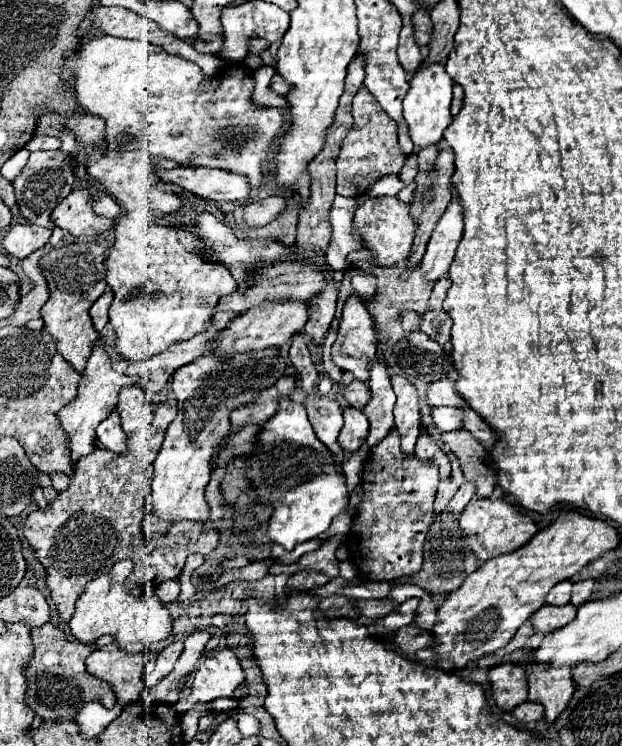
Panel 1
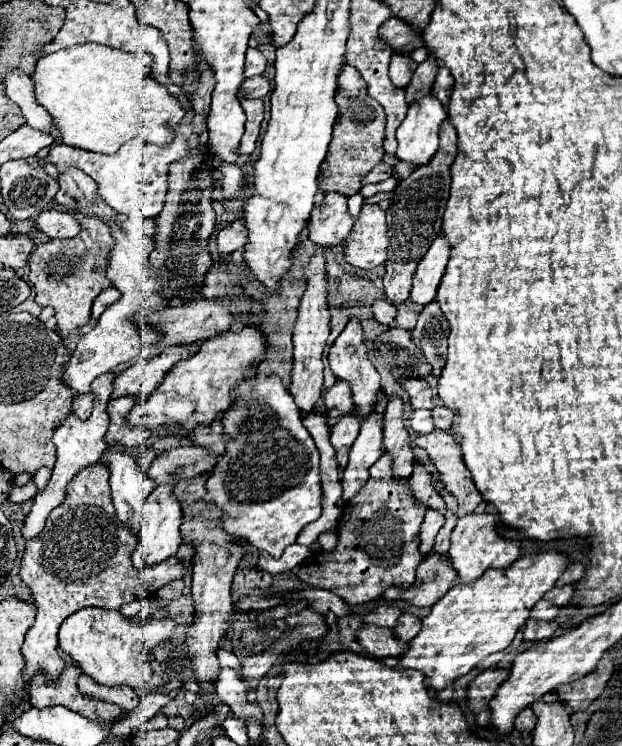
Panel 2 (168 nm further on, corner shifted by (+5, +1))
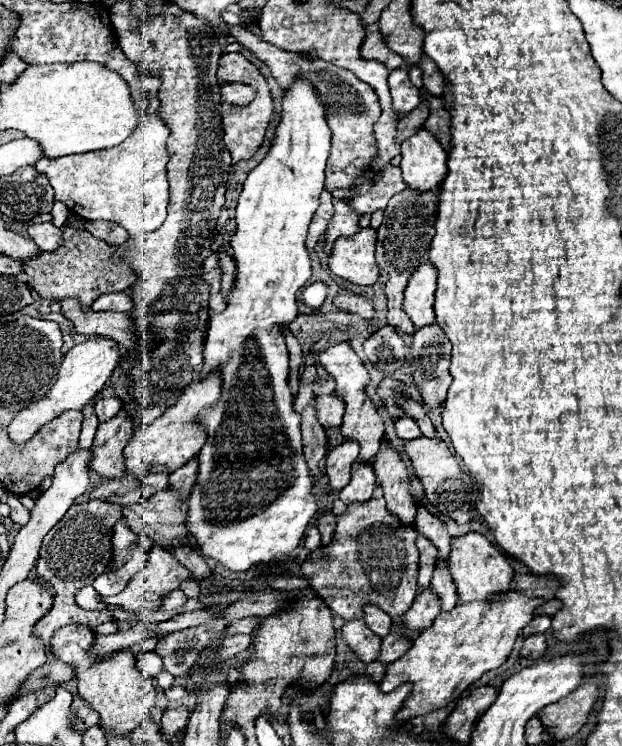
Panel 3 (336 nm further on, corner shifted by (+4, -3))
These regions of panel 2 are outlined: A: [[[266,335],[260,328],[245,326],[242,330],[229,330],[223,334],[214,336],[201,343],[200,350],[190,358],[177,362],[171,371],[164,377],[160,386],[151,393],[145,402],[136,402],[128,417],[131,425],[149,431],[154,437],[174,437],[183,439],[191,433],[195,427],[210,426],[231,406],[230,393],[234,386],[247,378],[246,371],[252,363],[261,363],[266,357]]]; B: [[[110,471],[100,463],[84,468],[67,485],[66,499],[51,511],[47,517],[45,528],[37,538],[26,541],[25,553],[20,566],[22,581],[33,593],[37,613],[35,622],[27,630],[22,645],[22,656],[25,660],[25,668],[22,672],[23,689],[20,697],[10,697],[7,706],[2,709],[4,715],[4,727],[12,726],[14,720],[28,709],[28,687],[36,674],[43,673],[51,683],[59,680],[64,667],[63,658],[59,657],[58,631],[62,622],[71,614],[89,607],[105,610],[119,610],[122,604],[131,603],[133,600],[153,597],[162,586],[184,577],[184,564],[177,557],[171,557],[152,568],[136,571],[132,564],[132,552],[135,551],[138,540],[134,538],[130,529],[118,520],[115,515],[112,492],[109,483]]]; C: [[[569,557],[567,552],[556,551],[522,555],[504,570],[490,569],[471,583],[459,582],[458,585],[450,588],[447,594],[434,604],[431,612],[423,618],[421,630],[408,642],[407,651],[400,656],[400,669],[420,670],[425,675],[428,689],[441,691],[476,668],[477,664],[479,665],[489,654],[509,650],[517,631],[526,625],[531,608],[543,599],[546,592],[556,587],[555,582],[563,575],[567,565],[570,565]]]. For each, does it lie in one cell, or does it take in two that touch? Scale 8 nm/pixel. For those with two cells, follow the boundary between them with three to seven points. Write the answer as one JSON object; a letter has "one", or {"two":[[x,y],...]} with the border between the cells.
{"A":"one","B":"one","C":"one"}

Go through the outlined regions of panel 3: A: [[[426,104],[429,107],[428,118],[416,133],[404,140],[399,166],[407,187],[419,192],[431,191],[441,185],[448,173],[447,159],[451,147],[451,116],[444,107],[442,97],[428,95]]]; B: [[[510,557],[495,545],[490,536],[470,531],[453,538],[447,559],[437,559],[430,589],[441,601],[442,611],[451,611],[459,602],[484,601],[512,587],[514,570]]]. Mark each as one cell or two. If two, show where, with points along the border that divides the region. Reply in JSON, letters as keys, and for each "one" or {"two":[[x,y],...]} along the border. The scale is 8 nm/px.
{"A":{"two":[[422,125],[435,136],[447,154]]},"B":{"two":[[447,559],[448,570],[455,585],[459,601]]}}

